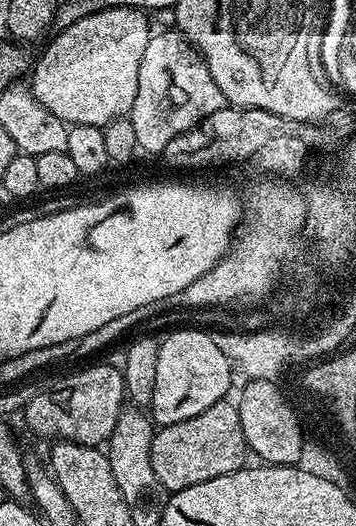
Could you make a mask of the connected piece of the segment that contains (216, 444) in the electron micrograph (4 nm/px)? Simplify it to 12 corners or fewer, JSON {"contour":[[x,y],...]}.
{"contour":[[238,407],[161,426],[152,471],[170,493],[247,464]]}

